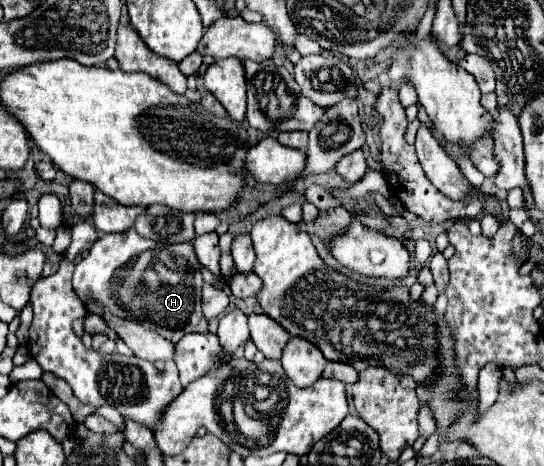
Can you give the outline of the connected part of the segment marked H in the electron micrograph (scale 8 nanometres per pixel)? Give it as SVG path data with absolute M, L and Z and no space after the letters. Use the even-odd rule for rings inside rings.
M134 228L122 234L104 234L102 238L98 238L88 256L82 258L82 262L76 266L72 278L74 290L84 296L84 300L86 294L92 294L92 300L88 302L90 312L100 314L102 308L108 308L112 314L122 318L144 316L130 320L148 324L174 344L188 332L208 332L208 320L204 318L200 306L202 284L204 280L200 274L200 262L194 254L192 242L154 242L142 238ZM150 262L154 264L150 266Z

